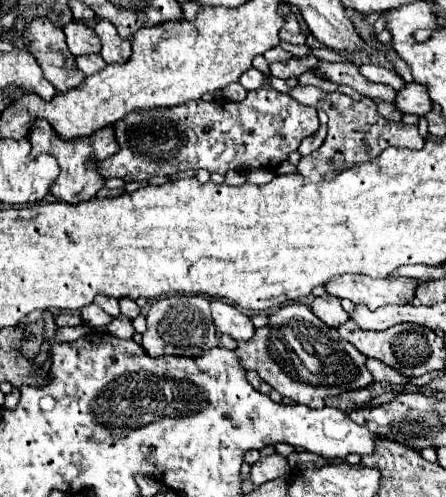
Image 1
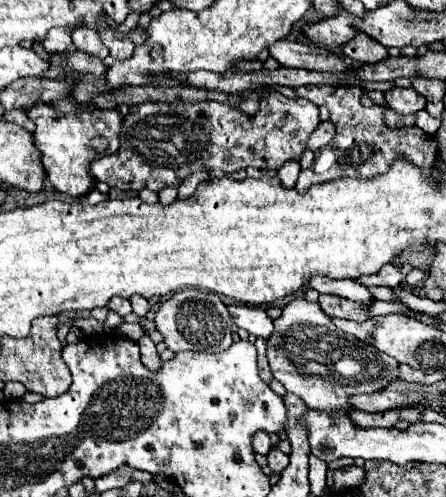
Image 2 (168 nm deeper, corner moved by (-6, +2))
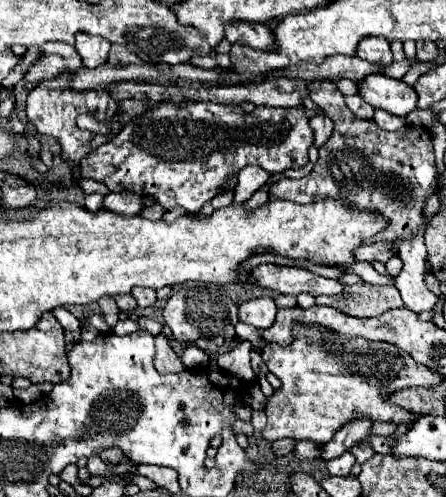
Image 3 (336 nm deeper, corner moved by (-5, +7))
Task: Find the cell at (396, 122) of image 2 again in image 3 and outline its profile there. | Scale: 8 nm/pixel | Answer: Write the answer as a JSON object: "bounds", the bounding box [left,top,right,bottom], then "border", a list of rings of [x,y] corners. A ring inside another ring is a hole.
{"bounds":[374,110,406,130],"border":[[[376,110],[374,114],[374,122],[382,128],[382,130],[398,130],[406,124],[406,118],[400,118],[400,116],[394,116],[386,110]]]}

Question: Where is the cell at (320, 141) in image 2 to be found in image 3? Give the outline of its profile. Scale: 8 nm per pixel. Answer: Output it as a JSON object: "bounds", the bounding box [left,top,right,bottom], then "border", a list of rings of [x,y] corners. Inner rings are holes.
{"bounds":[310,116,332,148],"border":[[[314,116],[310,120],[310,128],[314,130],[314,146],[320,148],[332,134],[332,120],[328,116]]]}

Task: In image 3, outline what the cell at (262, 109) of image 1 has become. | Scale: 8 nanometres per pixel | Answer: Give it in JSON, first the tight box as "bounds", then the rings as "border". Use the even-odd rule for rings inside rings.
{"bounds":[82,102,312,212],"border":[[[188,102],[184,108],[174,104],[160,104],[158,108],[142,114],[138,120],[126,124],[110,142],[92,150],[82,162],[82,178],[92,178],[108,186],[110,192],[136,192],[152,196],[166,210],[176,206],[194,212],[210,202],[216,194],[224,192],[226,180],[238,174],[244,166],[260,166],[268,174],[280,174],[288,168],[300,168],[308,162],[308,148],[312,146],[312,128],[302,108],[266,108],[258,106],[254,112],[244,112],[234,104],[216,102]]]}

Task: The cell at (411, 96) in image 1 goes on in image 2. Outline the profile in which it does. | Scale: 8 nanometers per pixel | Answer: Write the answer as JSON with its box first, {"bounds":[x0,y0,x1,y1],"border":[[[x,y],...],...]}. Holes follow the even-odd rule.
{"bounds":[385,87,427,115],"border":[[[393,87],[385,93],[385,99],[391,109],[395,109],[397,113],[403,113],[403,115],[417,113],[417,111],[425,109],[425,103],[427,103],[413,87],[409,87],[409,89]]]}

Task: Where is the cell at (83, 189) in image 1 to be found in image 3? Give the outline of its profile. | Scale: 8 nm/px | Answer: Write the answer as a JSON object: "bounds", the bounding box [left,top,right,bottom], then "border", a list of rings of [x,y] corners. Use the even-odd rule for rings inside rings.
{"bounds":[26,70,118,168],"border":[[[64,70],[52,80],[38,82],[38,86],[28,94],[26,116],[36,126],[36,130],[40,134],[46,134],[60,144],[62,158],[74,168],[92,150],[90,140],[94,138],[92,132],[80,132],[80,128],[76,126],[76,116],[78,114],[94,114],[94,116],[98,116],[98,120],[106,120],[108,116],[112,116],[118,110],[118,104],[110,96],[110,90],[106,86],[86,90],[86,92],[84,90],[74,90],[72,88],[72,76],[74,76],[72,70]]]}

